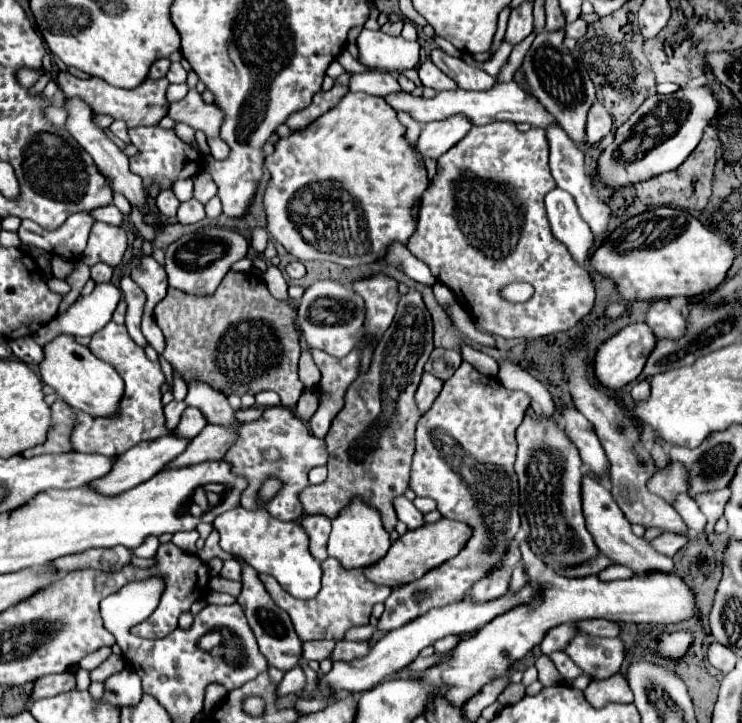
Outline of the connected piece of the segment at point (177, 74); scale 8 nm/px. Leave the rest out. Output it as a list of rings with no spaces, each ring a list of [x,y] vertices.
[[[172,62],[170,63],[168,75],[166,75],[166,79],[170,81],[170,83],[186,83],[186,69],[180,65],[180,62]]]

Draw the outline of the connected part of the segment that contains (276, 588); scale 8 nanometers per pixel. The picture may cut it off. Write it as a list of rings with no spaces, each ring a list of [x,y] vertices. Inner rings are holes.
[[[332,557],[322,563],[322,589],[314,599],[308,599],[308,601],[294,599],[270,575],[260,575],[260,581],[264,583],[266,591],[274,599],[274,603],[290,615],[294,629],[302,641],[312,641],[312,639],[340,641],[350,627],[366,625],[370,619],[372,607],[376,603],[384,603],[388,599],[388,595],[392,593],[392,589],[368,581],[364,571],[360,571],[360,569],[352,569],[352,571],[342,569],[342,565]]]

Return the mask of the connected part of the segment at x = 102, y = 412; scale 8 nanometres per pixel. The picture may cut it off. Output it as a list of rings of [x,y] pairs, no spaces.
[[[58,335],[44,345],[46,359],[40,363],[40,375],[60,399],[74,409],[80,409],[92,417],[114,417],[120,411],[120,399],[124,395],[124,381],[108,363],[90,353],[88,347],[78,345],[72,335]]]

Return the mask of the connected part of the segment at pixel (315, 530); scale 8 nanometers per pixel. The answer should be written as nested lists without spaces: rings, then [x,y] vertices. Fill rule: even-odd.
[[[306,515],[302,517],[300,525],[304,527],[308,539],[310,539],[310,553],[316,557],[316,561],[324,561],[328,557],[326,543],[330,535],[330,521],[322,515]]]

